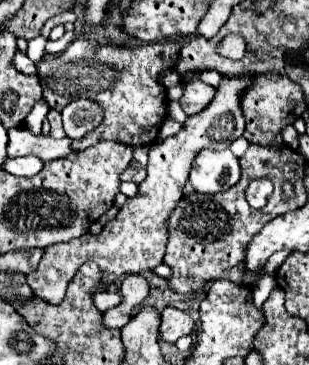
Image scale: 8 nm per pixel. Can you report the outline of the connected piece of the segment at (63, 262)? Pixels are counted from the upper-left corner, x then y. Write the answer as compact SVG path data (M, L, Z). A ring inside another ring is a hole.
M252 78L222 80L214 100L206 110L188 118L186 126L176 136L170 136L168 140L156 142L152 146L148 160L148 178L138 186L138 194L120 208L116 220L104 226L104 232L100 236L84 234L82 238L48 246L38 268L26 276L28 286L34 290L34 294L42 300L58 304L64 298L68 282L84 262L98 264L104 288L108 288L122 276L154 270L164 258L164 250L168 244L168 216L174 212L176 204L184 196L184 184L188 180L196 152L200 152L200 148L224 150L242 136L244 116L240 110L240 94L250 84Z

